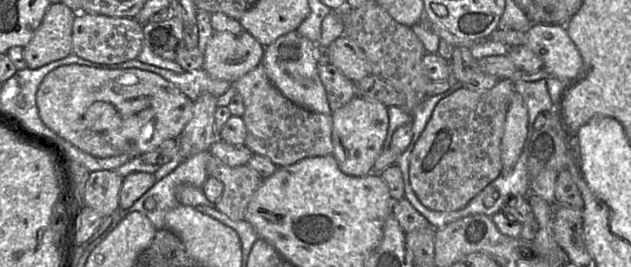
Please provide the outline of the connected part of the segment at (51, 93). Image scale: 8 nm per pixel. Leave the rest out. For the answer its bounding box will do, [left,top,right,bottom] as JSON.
[36,64,194,158]

